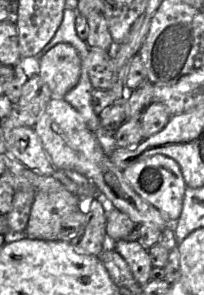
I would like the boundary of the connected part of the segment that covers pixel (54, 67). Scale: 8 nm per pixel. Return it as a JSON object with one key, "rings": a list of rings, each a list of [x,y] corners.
{"rings":[[[59,43],[49,49],[37,64],[37,74],[48,85],[53,98],[63,98],[81,76],[81,59],[70,44]]]}

